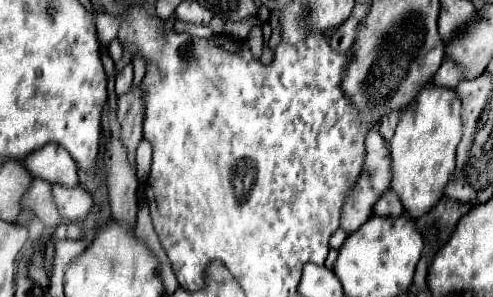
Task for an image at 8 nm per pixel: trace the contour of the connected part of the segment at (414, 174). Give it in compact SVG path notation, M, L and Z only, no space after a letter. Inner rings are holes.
M423 88L415 104L401 112L395 136L391 138L391 190L401 198L411 218L423 218L441 198L455 170L455 150L463 134L463 104L451 88Z

